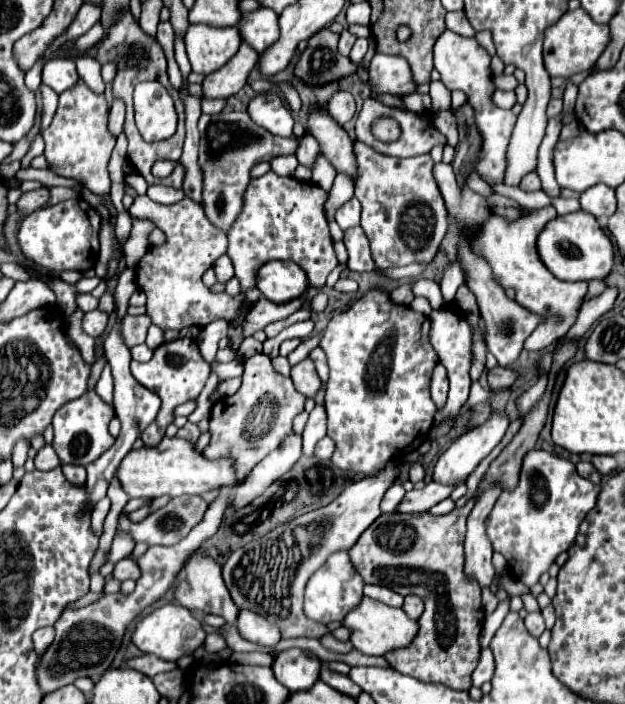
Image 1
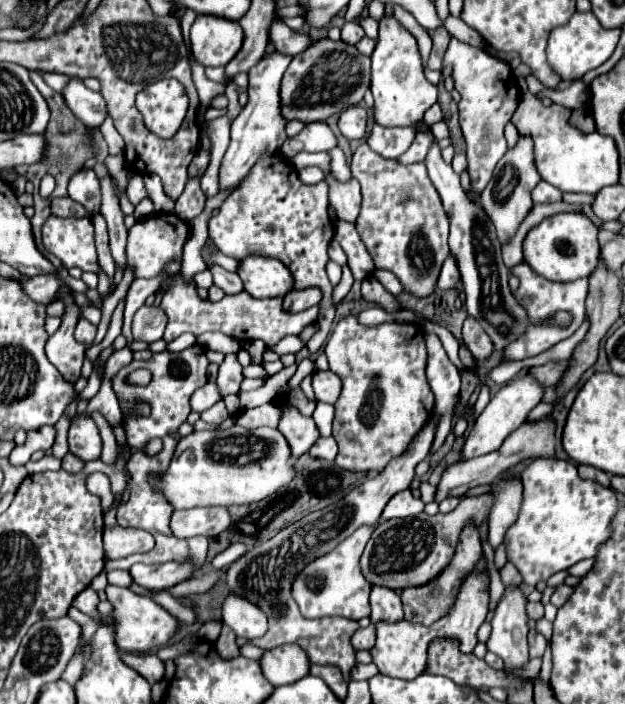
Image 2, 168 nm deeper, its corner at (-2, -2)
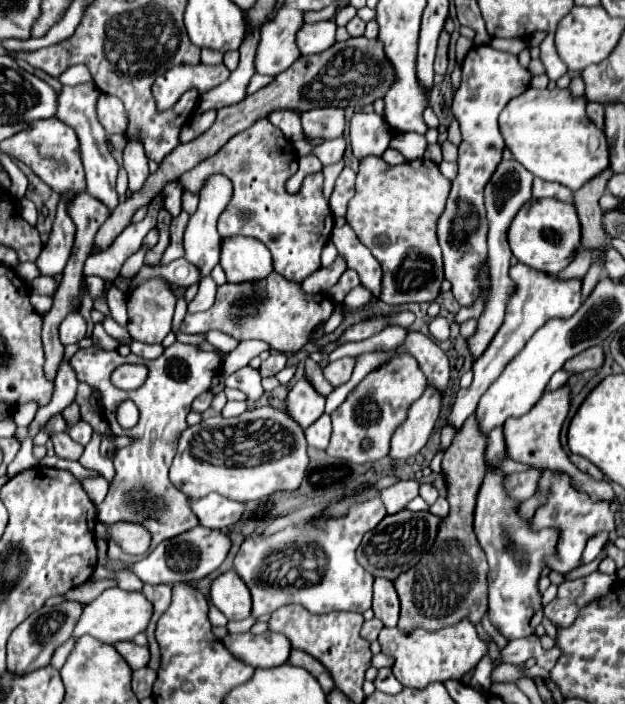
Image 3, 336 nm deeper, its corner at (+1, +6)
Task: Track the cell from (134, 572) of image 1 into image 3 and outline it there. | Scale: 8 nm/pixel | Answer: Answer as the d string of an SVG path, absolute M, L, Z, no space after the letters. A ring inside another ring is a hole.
M197 526L191 532L183 532L173 540L161 542L153 552L143 556L139 562L131 566L131 570L145 582L145 584L177 584L177 582L191 582L209 576L215 572L227 552L231 548L231 540L221 530L211 530L205 526Z

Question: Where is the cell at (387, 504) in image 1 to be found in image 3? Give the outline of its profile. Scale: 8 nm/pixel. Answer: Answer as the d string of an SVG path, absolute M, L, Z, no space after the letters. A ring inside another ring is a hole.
M401 480L391 488L383 488L377 492L377 496L383 500L387 514L399 512L405 508L405 504L409 504L419 492L419 482L417 480Z

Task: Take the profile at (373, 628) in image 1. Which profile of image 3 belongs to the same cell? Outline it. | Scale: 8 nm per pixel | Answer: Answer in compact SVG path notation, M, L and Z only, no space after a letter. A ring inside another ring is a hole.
M467 618L435 632L429 632L425 628L415 628L413 632L383 628L379 634L379 644L381 652L395 660L391 670L405 688L425 688L429 682L445 682L449 678L461 680L461 676L477 666L477 662L487 652L485 642L479 640L475 626Z

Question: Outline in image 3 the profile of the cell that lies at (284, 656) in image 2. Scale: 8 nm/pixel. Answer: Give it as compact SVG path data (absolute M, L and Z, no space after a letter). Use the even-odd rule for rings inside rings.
M227 634L223 638L223 644L229 652L233 652L239 660L253 668L275 668L283 666L287 662L287 656L291 654L291 642L283 634Z

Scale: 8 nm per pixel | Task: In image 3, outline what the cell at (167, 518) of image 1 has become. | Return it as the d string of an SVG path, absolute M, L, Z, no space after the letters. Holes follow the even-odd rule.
M209 494L201 500L191 502L191 510L205 528L227 528L235 524L243 514L243 504L227 500L219 494Z

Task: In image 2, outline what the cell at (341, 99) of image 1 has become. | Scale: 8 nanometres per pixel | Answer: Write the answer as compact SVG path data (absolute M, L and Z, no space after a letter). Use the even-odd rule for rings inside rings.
M362 106L348 108L346 112L342 112L338 126L340 126L340 132L348 140L358 140L358 142L366 140L366 126L368 126L366 108L362 108Z

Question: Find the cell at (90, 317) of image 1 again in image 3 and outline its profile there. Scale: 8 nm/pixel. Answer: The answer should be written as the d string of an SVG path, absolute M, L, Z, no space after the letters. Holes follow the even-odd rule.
M69 314L59 326L59 338L65 346L77 344L87 336L87 320L81 314Z

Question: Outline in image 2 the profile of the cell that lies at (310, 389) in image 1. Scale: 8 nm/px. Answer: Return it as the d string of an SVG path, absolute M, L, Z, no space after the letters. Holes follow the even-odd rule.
M330 370L314 374L312 386L314 386L318 402L330 402L330 404L334 404L338 400L340 392L342 392L342 380L334 372L330 372Z

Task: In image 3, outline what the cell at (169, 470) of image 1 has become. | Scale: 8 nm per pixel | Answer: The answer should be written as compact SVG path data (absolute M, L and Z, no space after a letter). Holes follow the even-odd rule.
M265 406L235 418L213 416L185 428L179 436L169 480L189 500L217 492L235 502L249 502L263 500L277 490L299 488L307 464L307 442L299 424L283 410Z

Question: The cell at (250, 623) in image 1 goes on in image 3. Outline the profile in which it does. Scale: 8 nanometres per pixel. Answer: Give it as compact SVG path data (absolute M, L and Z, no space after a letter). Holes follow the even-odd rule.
M235 570L223 572L211 584L211 602L227 620L245 620L251 616L251 592Z

